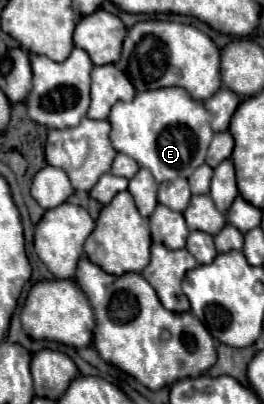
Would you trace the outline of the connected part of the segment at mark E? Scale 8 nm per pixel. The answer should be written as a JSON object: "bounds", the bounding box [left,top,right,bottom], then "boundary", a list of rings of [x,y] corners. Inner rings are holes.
{"bounds":[110,88,214,182],"boundary":[[[184,88],[148,90],[136,94],[132,102],[116,102],[110,112],[110,124],[114,150],[148,168],[158,182],[168,182],[178,176],[188,178],[200,164],[204,164],[208,144],[214,136],[210,128],[210,112],[202,102],[188,96]]]}

